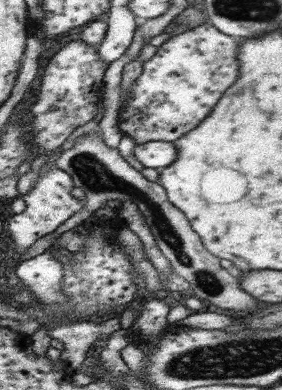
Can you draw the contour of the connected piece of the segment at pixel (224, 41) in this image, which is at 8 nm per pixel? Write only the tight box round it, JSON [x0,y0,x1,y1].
[119,23,240,145]

